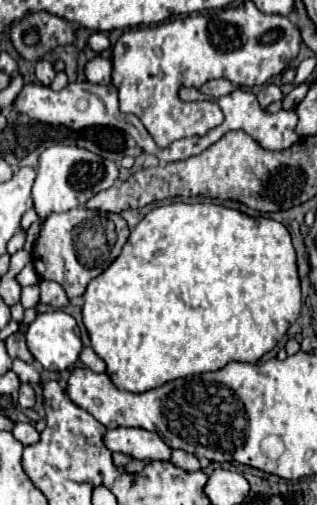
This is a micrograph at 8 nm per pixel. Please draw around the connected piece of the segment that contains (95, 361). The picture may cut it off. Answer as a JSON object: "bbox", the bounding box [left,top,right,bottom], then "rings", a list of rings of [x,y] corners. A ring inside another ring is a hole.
{"bbox":[79,347,105,373],"rings":[[[83,347],[81,355],[79,355],[79,361],[81,361],[85,367],[89,367],[91,371],[95,371],[95,373],[103,373],[103,371],[105,371],[105,363],[95,355],[95,351],[93,351],[91,347]]]}

